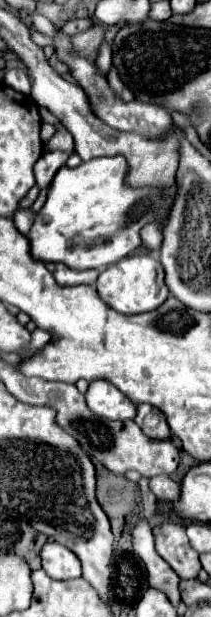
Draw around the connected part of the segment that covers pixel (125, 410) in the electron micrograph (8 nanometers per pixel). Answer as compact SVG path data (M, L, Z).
M95 379L85 393L89 409L107 419L135 419L137 405L125 397L111 381Z

